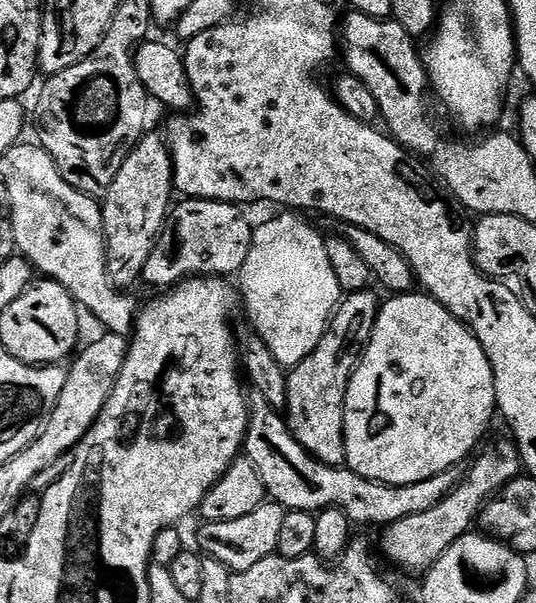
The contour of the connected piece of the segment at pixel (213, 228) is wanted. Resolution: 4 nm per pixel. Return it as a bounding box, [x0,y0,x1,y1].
[142,198,253,288]

